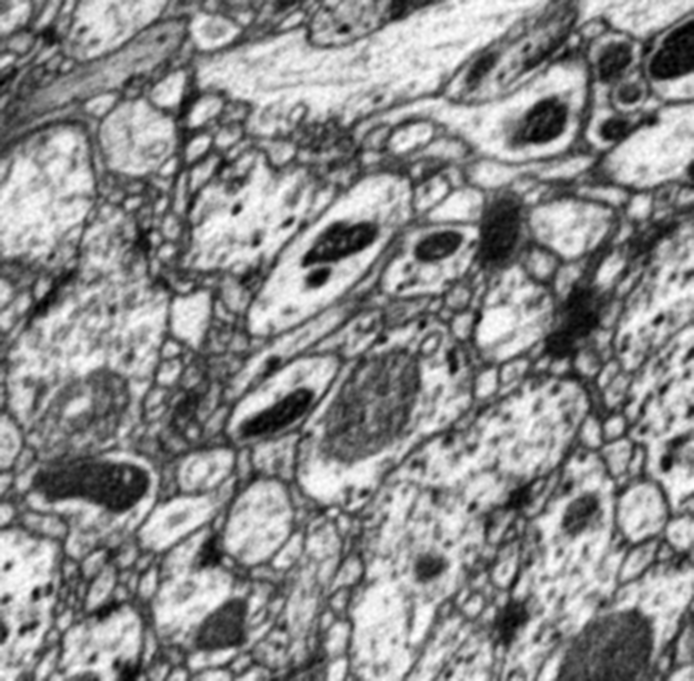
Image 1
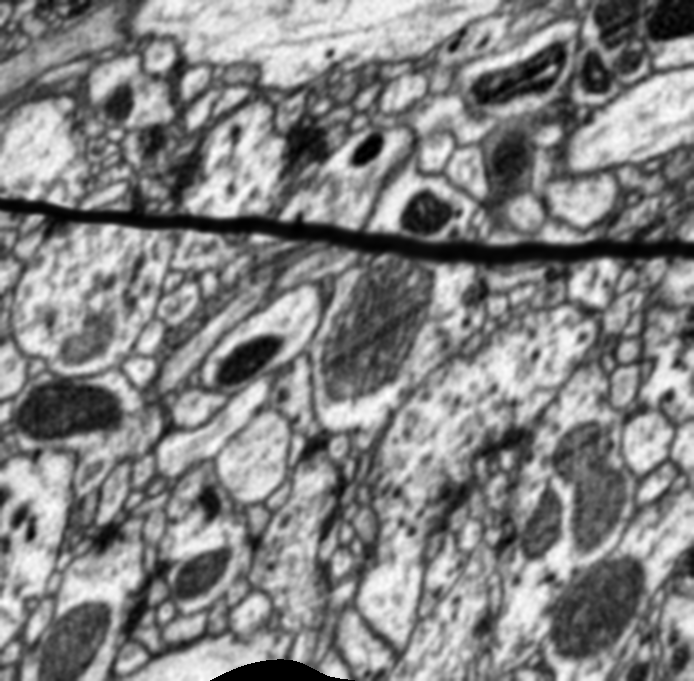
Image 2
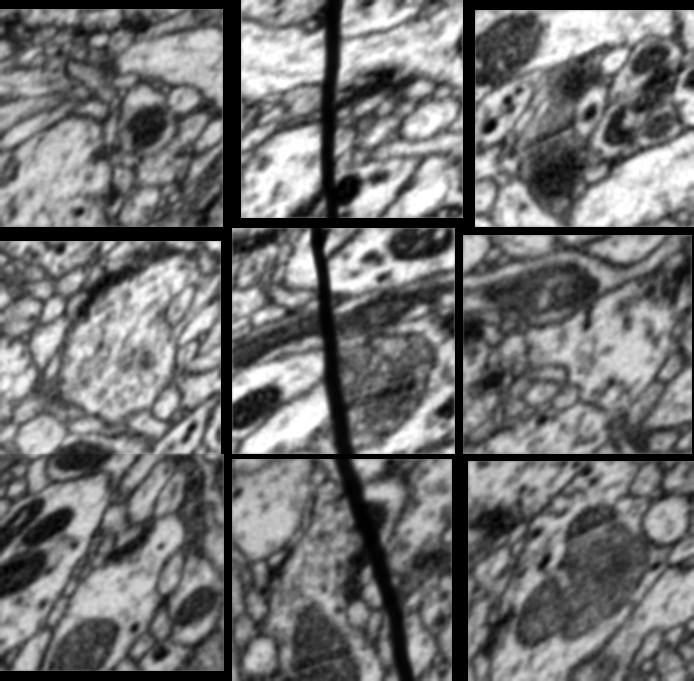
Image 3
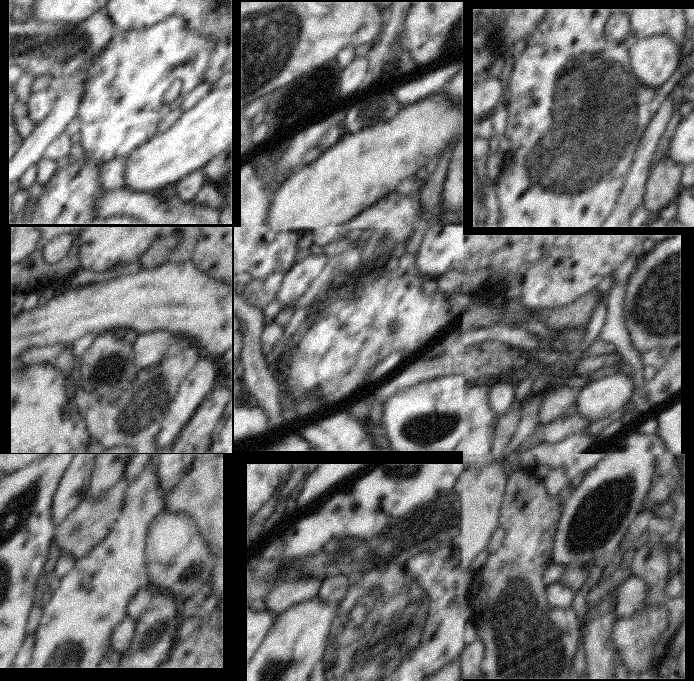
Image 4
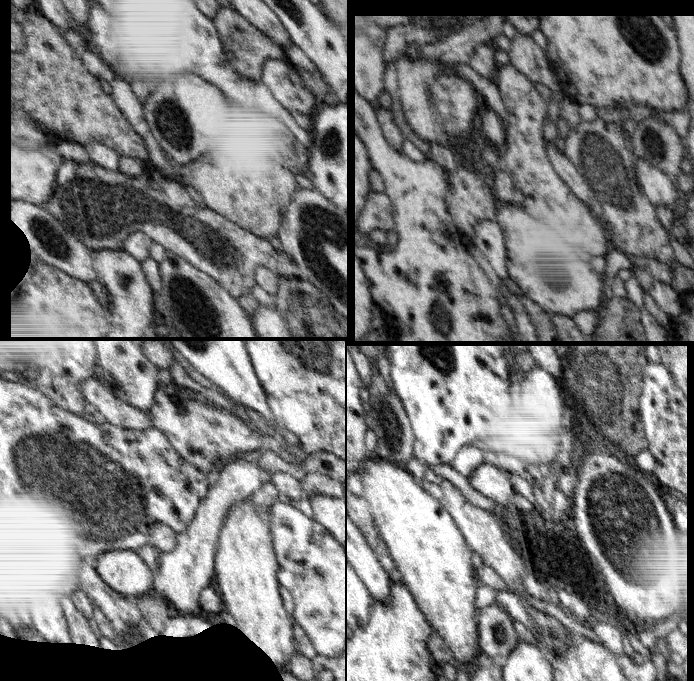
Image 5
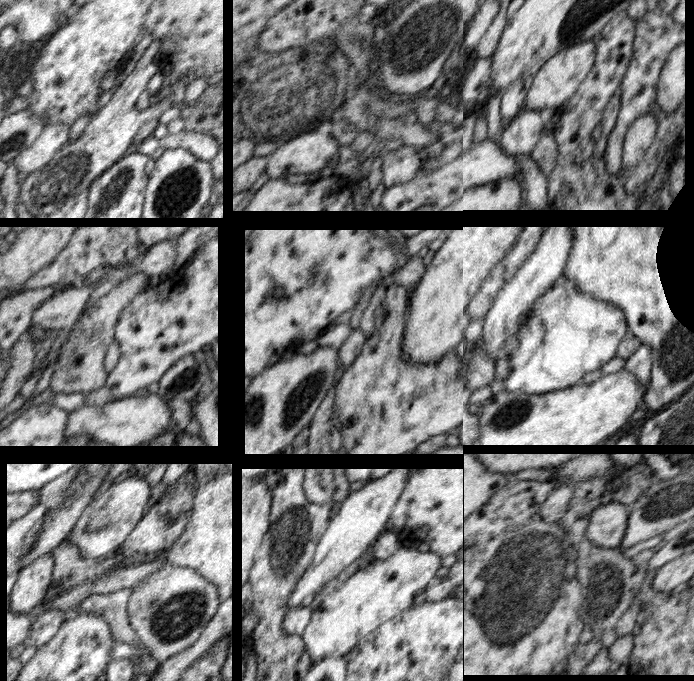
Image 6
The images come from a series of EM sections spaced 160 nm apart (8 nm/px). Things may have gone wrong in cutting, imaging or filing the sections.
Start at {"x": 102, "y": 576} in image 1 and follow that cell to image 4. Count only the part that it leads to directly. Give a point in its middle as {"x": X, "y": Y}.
{"x": 339, "y": 439}

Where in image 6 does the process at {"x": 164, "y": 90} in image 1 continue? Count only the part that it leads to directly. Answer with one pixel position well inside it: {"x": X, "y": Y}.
{"x": 54, "y": 138}

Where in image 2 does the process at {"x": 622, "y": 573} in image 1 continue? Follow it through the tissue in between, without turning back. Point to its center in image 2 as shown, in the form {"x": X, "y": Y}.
{"x": 657, "y": 484}

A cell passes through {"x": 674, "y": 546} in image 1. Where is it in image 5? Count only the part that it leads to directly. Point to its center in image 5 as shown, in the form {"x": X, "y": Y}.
{"x": 188, "y": 569}

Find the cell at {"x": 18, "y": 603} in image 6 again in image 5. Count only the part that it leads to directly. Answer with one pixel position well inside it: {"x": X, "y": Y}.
{"x": 257, "y": 14}

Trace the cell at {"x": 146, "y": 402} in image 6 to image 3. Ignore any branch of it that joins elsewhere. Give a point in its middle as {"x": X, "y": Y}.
{"x": 248, "y": 398}

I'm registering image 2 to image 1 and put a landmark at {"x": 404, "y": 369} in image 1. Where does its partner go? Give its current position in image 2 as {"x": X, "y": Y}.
{"x": 409, "y": 285}

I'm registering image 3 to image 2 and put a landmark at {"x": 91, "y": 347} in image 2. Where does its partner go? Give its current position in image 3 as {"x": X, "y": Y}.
{"x": 122, "y": 412}

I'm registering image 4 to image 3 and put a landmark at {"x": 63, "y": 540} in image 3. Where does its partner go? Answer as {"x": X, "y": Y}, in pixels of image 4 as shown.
{"x": 21, "y": 550}

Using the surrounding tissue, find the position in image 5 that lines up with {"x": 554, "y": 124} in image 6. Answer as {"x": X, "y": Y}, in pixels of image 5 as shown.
{"x": 492, "y": 655}

